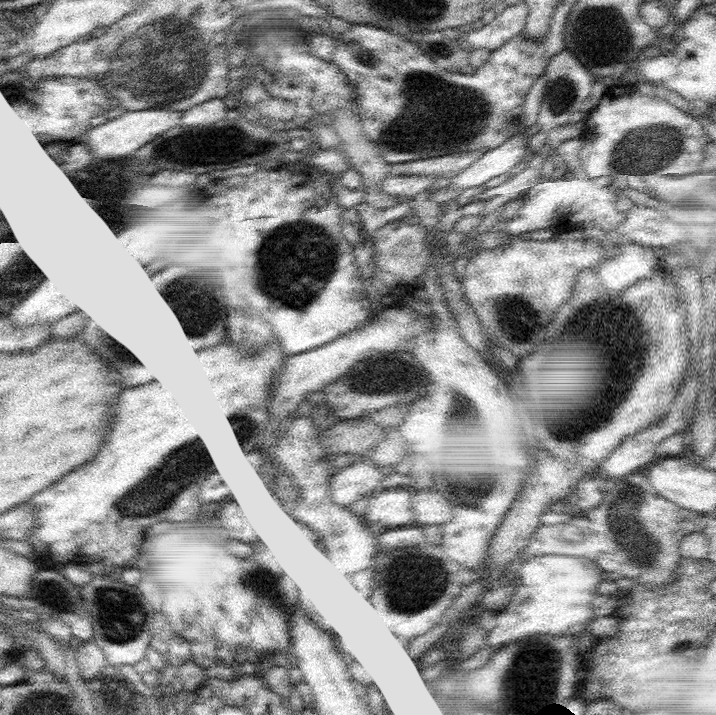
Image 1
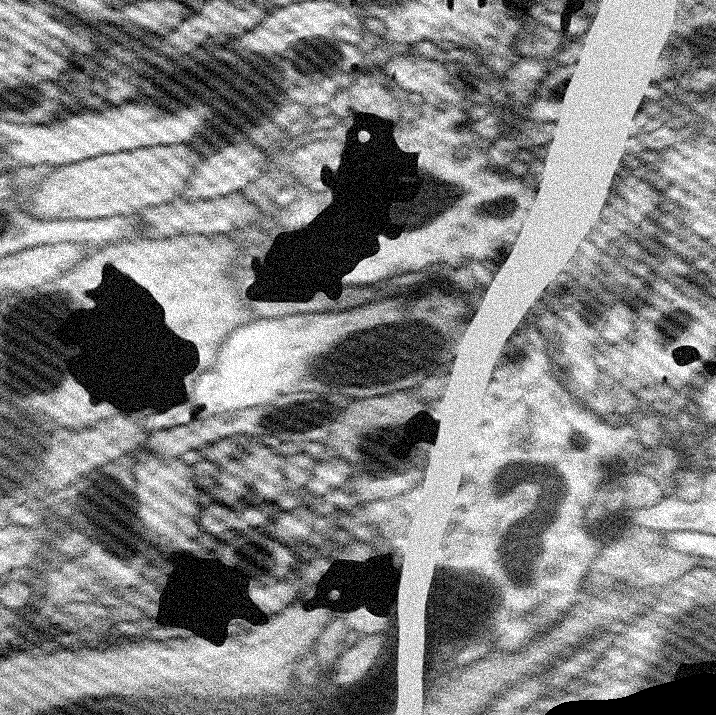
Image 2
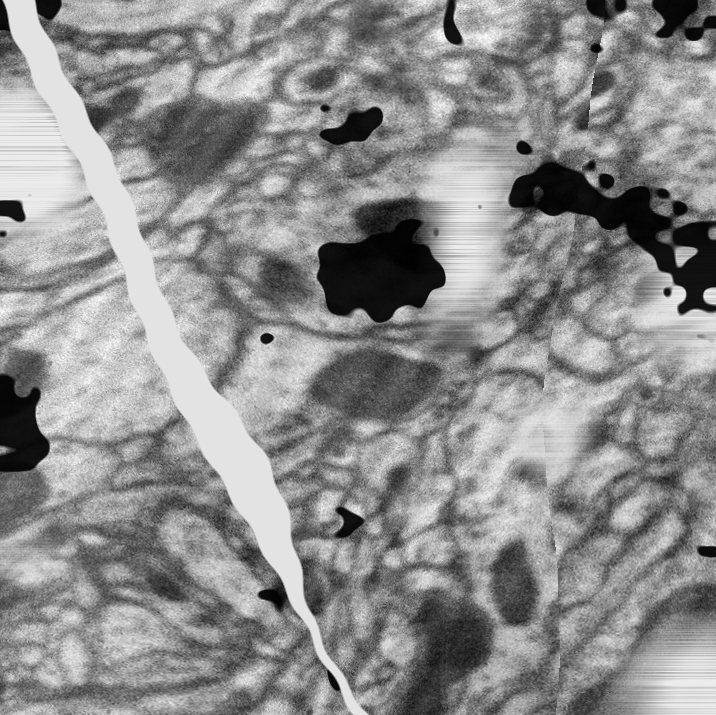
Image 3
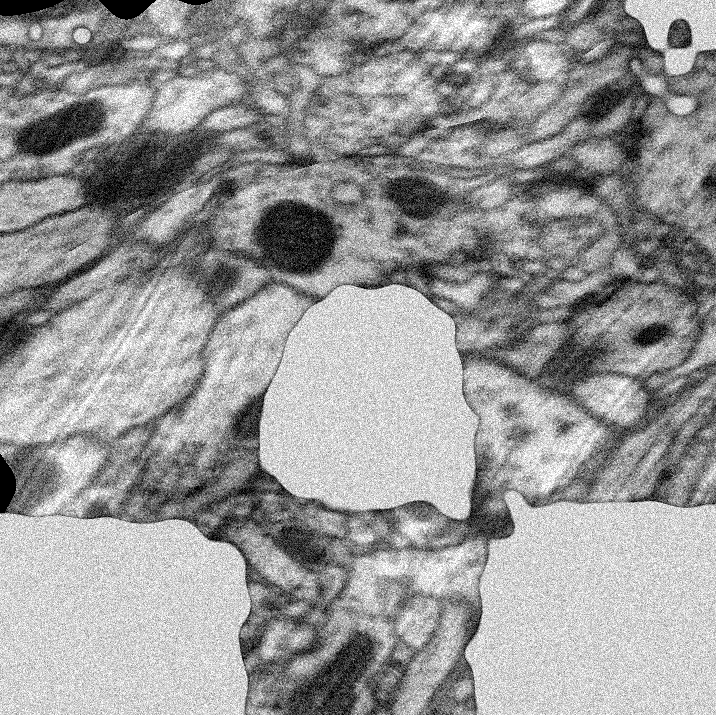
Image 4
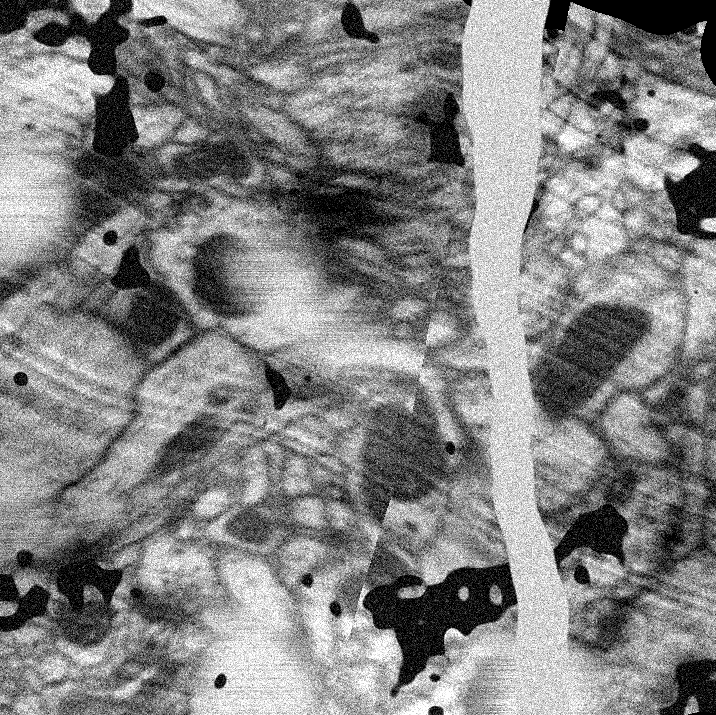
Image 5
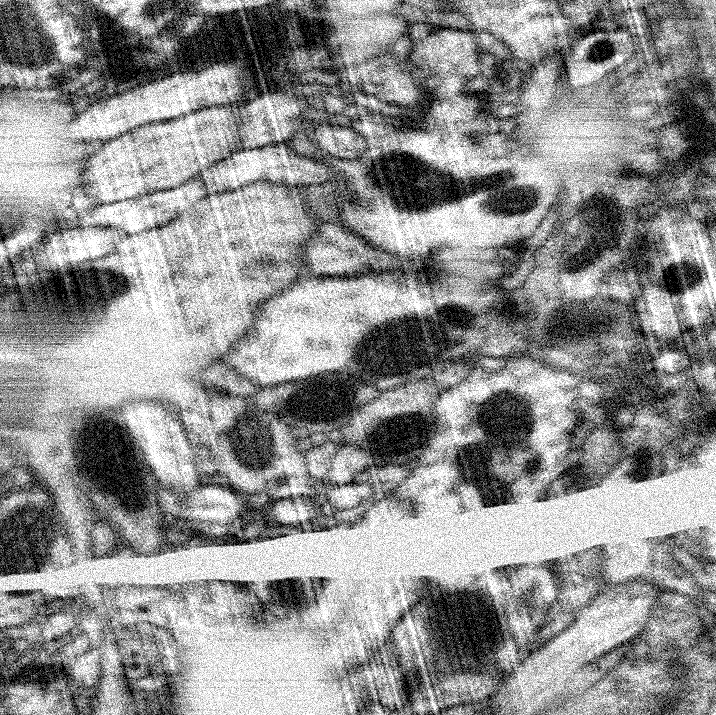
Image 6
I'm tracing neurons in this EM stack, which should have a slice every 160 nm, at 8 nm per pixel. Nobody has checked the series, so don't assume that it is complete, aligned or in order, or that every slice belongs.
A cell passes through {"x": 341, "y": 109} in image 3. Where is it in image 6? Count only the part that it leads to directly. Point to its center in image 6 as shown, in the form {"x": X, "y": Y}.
{"x": 385, "y": 78}

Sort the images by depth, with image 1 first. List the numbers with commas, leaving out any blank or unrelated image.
1, 5, 4, 3, 2, 6

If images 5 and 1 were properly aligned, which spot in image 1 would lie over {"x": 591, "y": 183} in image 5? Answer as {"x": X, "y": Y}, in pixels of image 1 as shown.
{"x": 586, "y": 186}

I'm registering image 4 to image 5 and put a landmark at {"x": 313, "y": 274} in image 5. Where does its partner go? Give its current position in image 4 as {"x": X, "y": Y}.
{"x": 371, "y": 233}

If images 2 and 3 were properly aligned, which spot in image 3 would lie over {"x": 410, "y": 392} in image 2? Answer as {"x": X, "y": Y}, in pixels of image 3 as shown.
{"x": 424, "y": 423}

